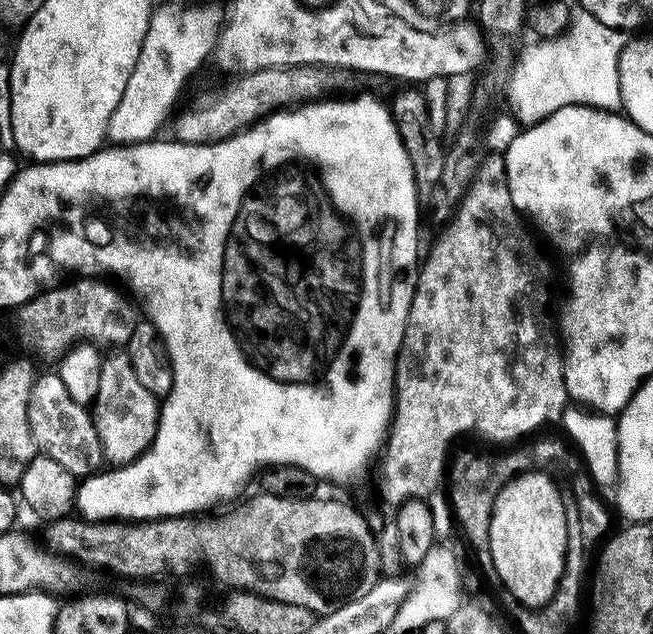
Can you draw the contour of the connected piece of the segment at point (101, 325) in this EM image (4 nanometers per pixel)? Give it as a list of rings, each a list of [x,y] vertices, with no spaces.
[[[76,278],[73,284],[64,284],[49,292],[48,289],[41,291],[39,296],[19,306],[24,312],[24,328],[17,329],[19,332],[32,332],[32,348],[36,348],[36,352],[44,352],[44,356],[56,356],[56,352],[64,354],[64,348],[71,351],[68,344],[80,340],[80,336],[92,336],[98,346],[127,345],[134,325],[133,301],[100,280],[84,279],[88,278]]]

